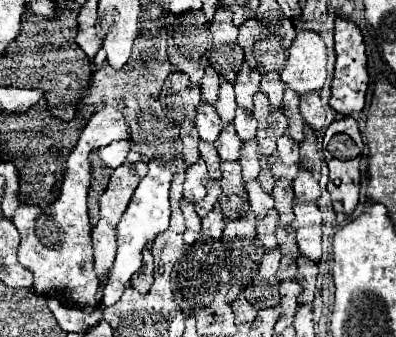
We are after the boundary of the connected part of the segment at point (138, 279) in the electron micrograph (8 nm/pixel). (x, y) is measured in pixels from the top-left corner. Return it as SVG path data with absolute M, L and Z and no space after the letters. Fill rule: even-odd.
M151 244L146 245L143 249L142 269L140 269L140 271L132 277L132 281L130 281L130 285L132 285L136 291L140 291L140 293L148 293L154 281L154 259L150 249Z

